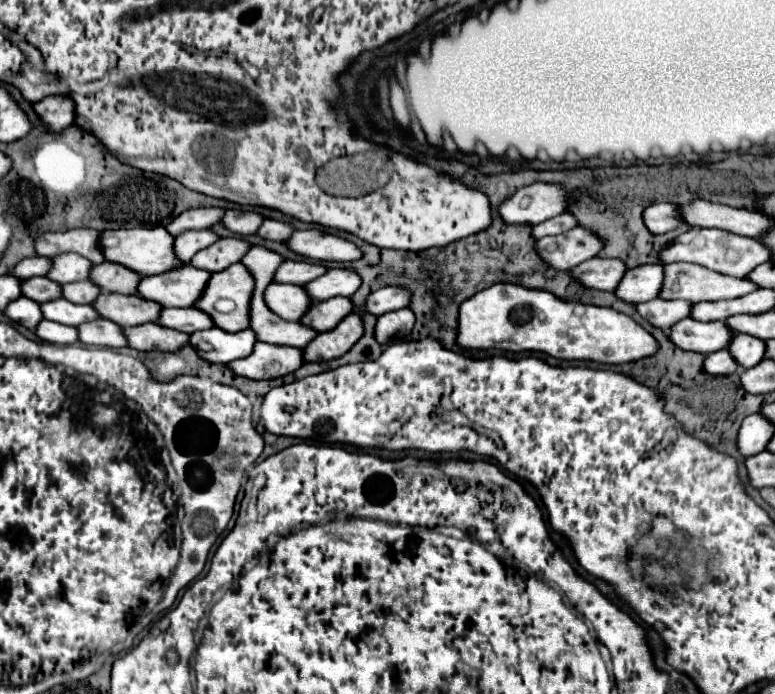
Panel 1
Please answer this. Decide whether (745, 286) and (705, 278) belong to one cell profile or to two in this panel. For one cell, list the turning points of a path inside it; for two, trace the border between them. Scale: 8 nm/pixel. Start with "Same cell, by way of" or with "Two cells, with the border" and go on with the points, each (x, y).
Same cell, by way of (725, 289)

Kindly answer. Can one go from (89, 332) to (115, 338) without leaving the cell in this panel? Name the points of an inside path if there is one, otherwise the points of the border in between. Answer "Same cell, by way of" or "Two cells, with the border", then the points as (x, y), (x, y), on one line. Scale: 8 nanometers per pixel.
Same cell, by way of (102, 338)

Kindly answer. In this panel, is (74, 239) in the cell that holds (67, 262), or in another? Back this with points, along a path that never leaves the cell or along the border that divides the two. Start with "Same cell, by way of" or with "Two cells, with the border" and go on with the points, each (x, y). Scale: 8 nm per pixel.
Two cells, with the border (53, 259), (56, 255), (61, 255), (62, 253), (77, 253), (89, 259), (93, 264)

